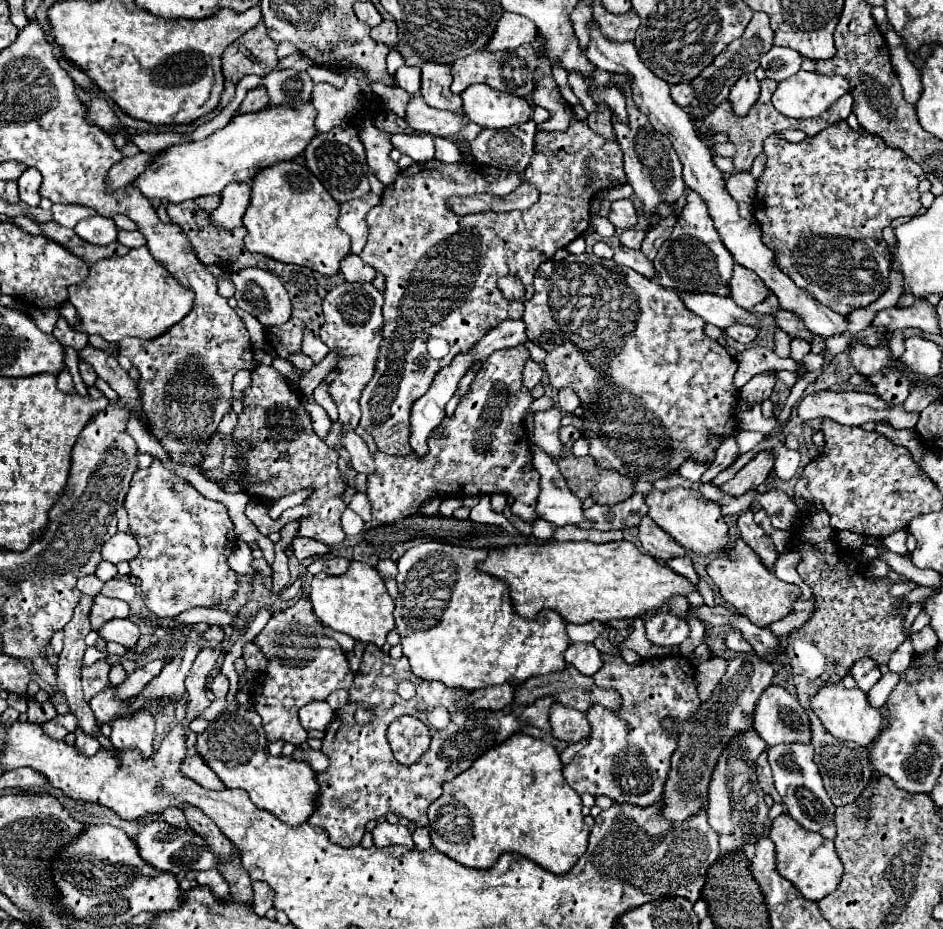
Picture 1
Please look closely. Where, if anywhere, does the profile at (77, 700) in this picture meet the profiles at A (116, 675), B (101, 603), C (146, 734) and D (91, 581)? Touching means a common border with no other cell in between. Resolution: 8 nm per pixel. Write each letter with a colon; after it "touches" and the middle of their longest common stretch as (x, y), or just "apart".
A: apart
B: touches (89, 613)
C: touches (113, 744)
D: touches (88, 594)

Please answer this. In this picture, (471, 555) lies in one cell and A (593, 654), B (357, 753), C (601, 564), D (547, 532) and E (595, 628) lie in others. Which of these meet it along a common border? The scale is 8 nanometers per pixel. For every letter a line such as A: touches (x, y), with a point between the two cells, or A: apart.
A: touches (563, 654)
B: touches (434, 679)
C: touches (510, 595)
D: apart
E: touches (566, 632)

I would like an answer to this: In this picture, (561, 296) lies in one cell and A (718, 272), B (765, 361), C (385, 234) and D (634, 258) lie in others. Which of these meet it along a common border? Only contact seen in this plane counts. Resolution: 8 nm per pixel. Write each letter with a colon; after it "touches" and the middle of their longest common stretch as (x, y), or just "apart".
A: touches (665, 287)
B: touches (734, 374)
C: touches (534, 277)
D: touches (633, 269)

